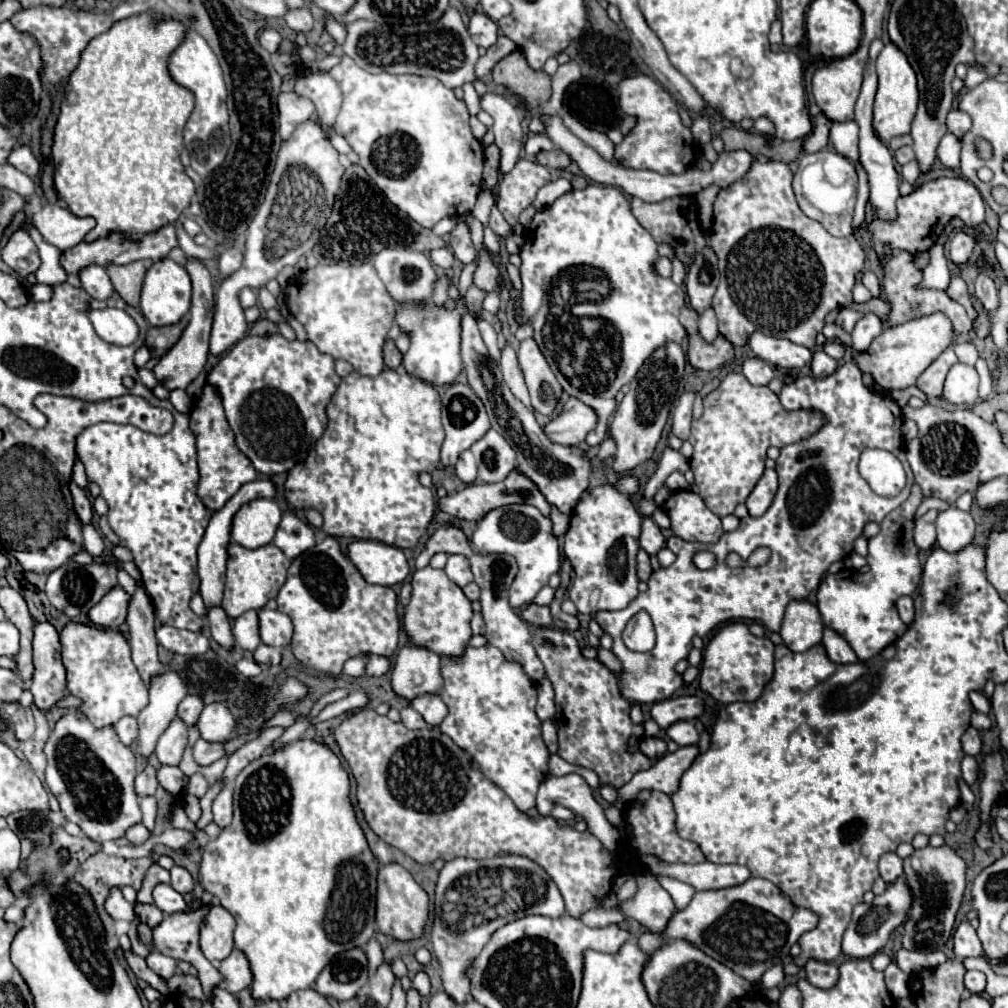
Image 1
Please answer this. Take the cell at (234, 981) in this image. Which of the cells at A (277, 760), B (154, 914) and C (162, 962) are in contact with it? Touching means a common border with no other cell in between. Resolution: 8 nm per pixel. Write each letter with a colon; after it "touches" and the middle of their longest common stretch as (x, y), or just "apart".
A: touches (249, 963)
B: apart
C: apart

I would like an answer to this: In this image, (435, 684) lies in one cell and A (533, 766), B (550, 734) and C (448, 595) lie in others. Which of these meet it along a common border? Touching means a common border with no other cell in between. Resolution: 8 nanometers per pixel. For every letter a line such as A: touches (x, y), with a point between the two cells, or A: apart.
A: touches (442, 675)
B: apart
C: touches (425, 648)

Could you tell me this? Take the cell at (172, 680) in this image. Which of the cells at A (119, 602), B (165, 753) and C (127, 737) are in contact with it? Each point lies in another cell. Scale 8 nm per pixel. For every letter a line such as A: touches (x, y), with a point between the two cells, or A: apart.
A: apart
B: touches (162, 733)
C: touches (137, 726)

